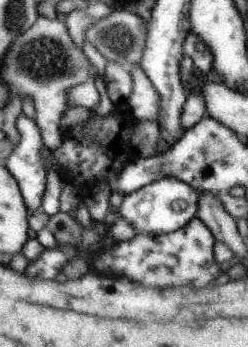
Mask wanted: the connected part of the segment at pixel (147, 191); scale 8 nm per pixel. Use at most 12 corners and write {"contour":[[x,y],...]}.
{"contour":[[164,177],[127,194],[119,211],[157,237],[196,217],[199,192]]}

